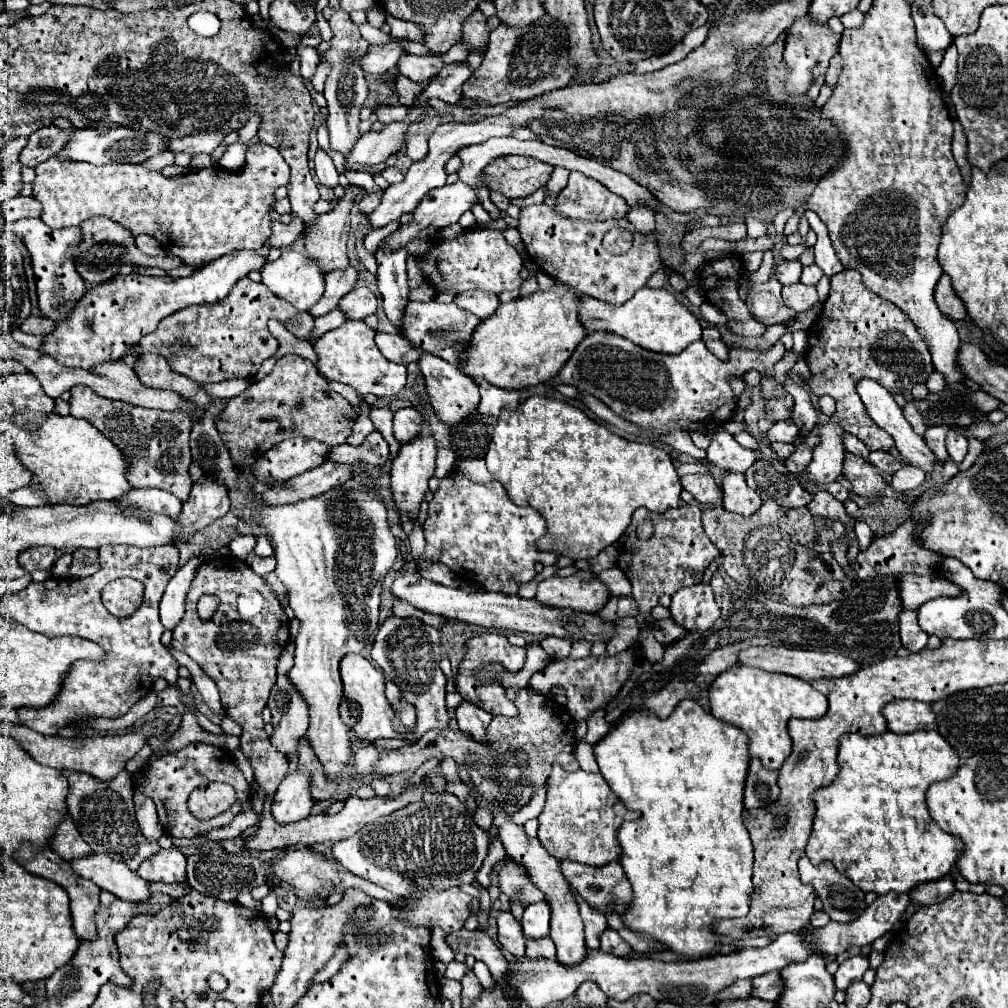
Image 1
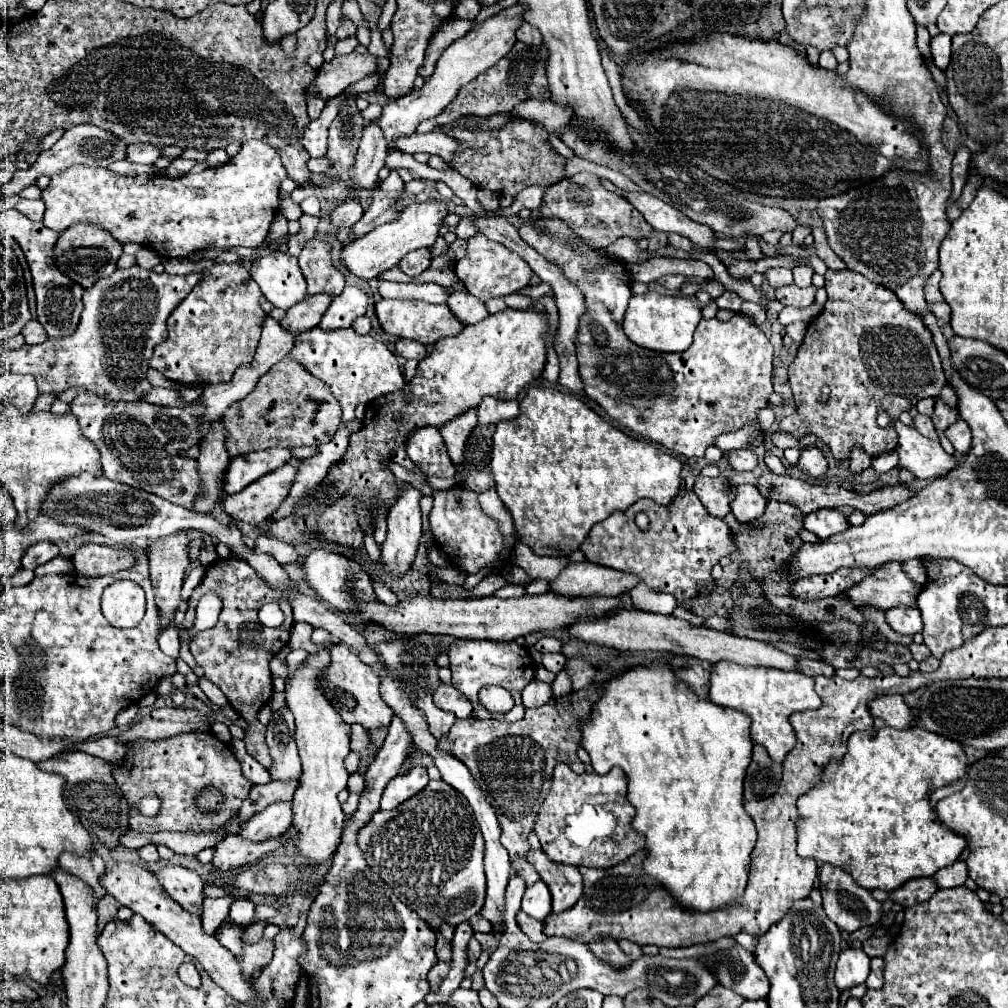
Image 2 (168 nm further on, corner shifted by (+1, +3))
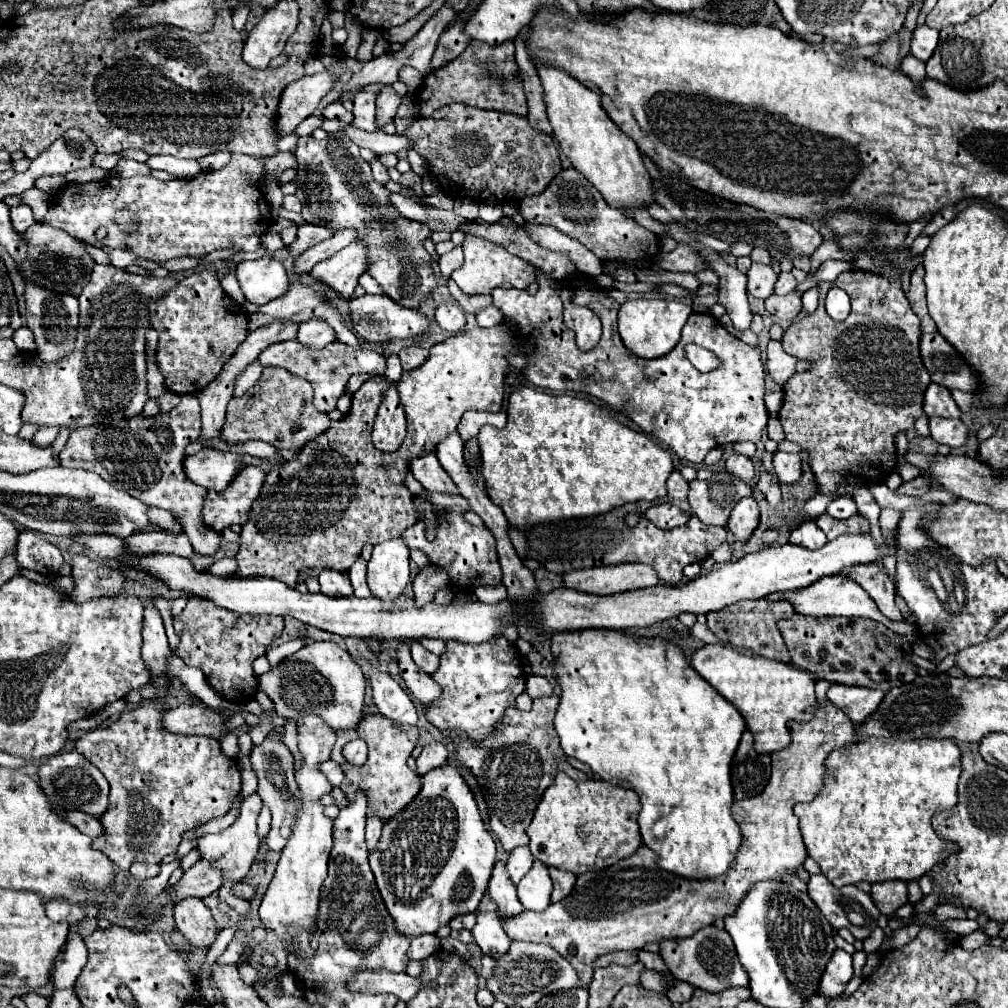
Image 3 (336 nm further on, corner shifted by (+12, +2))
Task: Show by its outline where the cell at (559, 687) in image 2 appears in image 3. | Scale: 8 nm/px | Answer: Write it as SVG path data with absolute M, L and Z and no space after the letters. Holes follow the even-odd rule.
M530 675L526 679L526 695L530 699L536 699L536 697L542 697L542 695L550 695L552 693L552 687L550 683L544 679L544 677L538 677L538 675Z

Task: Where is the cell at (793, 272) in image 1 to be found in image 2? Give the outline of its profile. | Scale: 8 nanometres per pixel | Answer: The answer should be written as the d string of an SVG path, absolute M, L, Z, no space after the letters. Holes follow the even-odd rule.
M771 268L771 270L765 272L765 278L773 288L781 288L781 286L793 284L793 274L791 274L789 268Z

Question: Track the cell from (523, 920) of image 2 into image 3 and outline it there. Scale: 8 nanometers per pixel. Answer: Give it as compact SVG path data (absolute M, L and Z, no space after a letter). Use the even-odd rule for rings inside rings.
M496 861L496 865L494 865L488 895L498 903L504 917L514 917L524 911L522 903L516 897L516 885L510 883L510 875L506 875L504 861Z

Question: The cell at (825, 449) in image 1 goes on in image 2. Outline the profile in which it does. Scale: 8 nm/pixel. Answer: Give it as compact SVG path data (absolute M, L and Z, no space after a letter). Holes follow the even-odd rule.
M809 448L809 450L801 452L801 460L799 460L797 468L801 468L809 476L823 476L823 474L827 474L827 460L821 450Z

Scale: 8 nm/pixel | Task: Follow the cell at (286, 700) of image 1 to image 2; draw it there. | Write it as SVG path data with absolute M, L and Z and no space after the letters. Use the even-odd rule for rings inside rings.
M289 708L275 710L267 726L267 746L273 758L269 770L273 780L293 780L301 776L301 760L295 746L295 724Z

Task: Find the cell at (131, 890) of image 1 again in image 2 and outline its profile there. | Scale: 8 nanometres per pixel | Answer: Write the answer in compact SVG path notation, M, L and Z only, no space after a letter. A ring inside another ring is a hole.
M117 862L111 868L107 868L105 874L101 874L101 886L119 904L123 904L123 906L131 908L133 912L141 914L153 928L157 928L159 932L163 932L165 936L169 936L189 956L197 958L201 962L201 966L211 974L211 978L223 990L227 990L235 1000L239 1000L239 1002L253 1000L253 1004L257 1004L257 992L251 988L249 982L243 980L241 968L239 968L235 956L227 948L223 948L213 934L207 934L201 928L201 918L199 916L189 914L185 908L181 908L175 900L171 900L165 894L165 890L161 892L163 886L157 882L157 878L147 868L143 868L139 864L131 864L131 862Z

